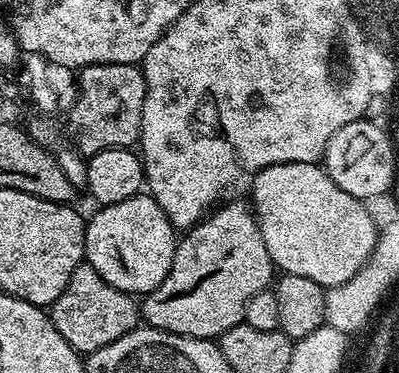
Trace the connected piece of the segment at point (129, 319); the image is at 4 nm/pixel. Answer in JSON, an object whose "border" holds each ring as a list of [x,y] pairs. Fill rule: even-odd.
{"border":[[[87,263],[74,267],[74,275],[70,275],[70,283],[50,307],[52,326],[74,347],[76,352],[87,355],[98,351],[98,347],[106,347],[114,343],[114,339],[122,339],[130,330],[141,324],[142,317],[138,312],[138,301],[133,294],[118,291],[118,287],[110,287],[98,271]]]}

